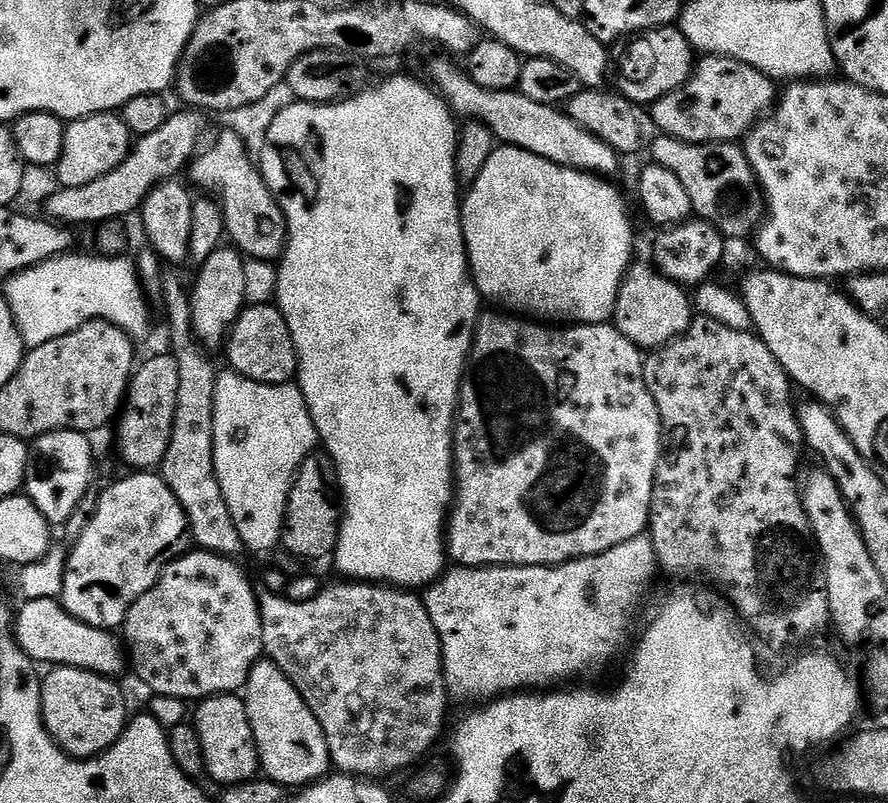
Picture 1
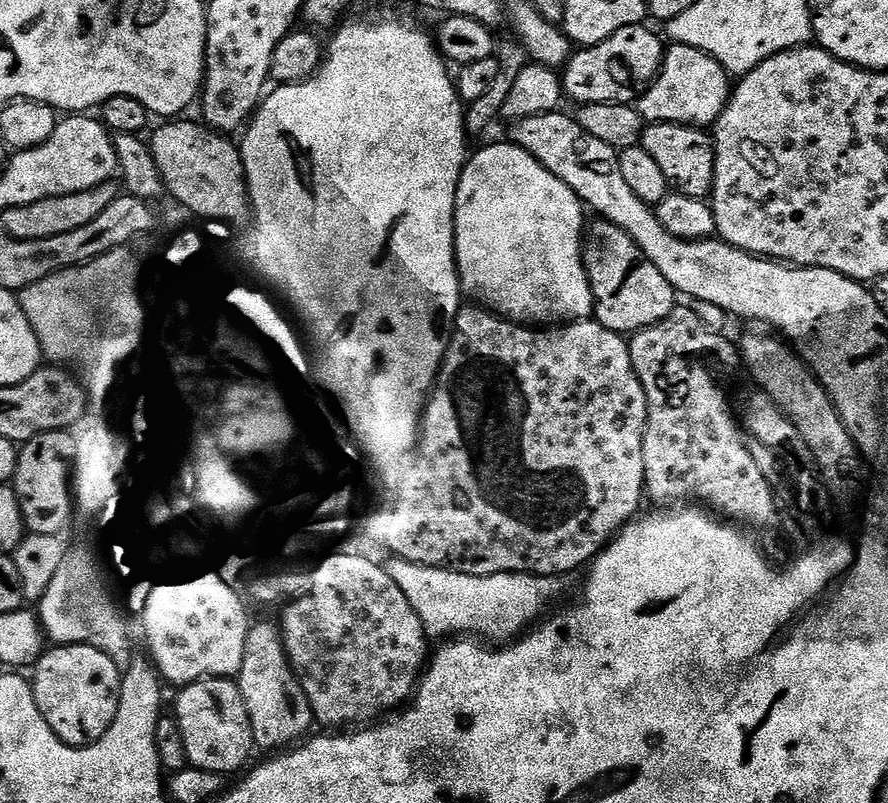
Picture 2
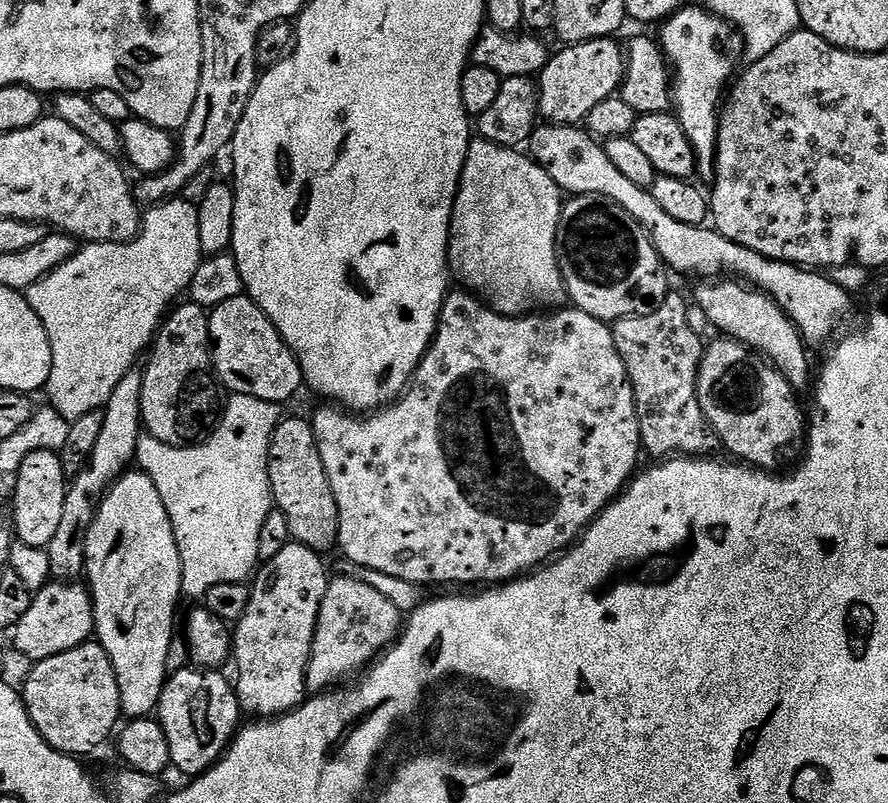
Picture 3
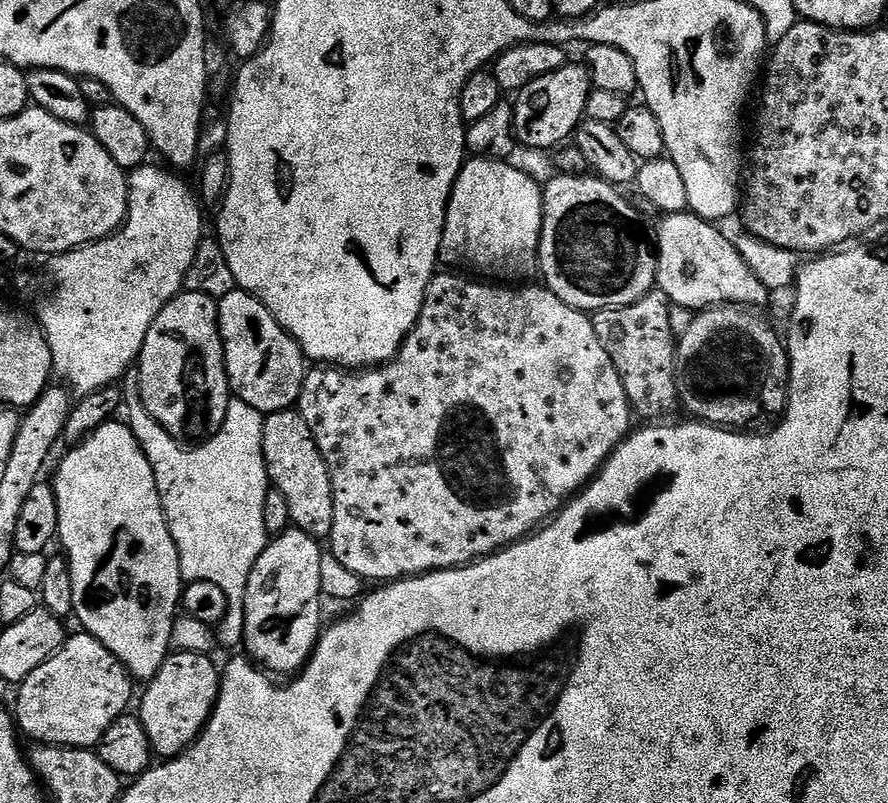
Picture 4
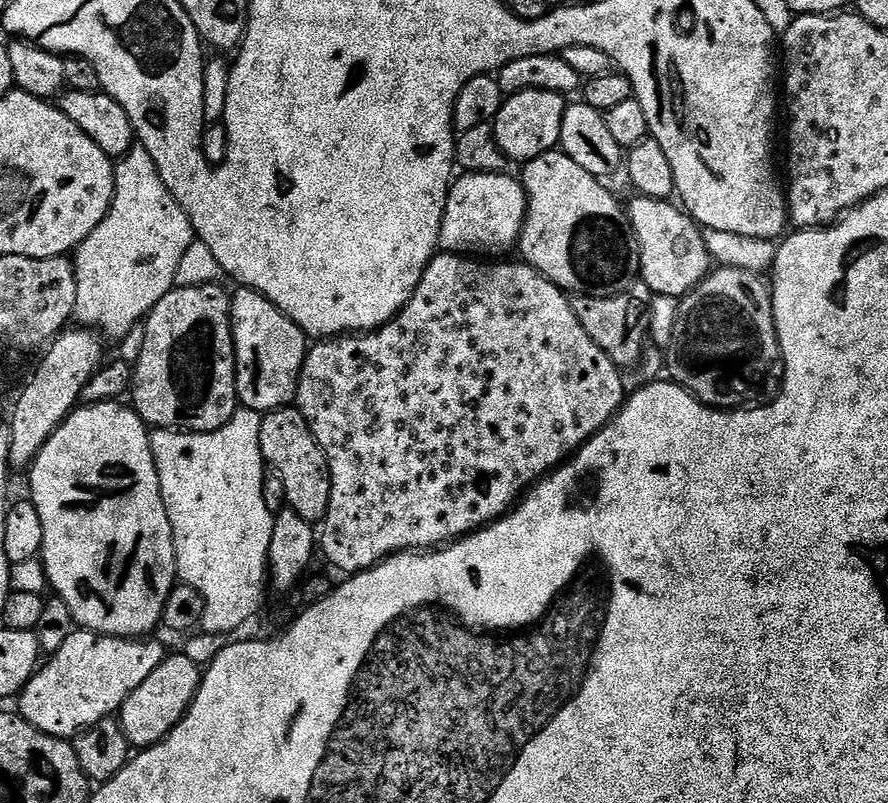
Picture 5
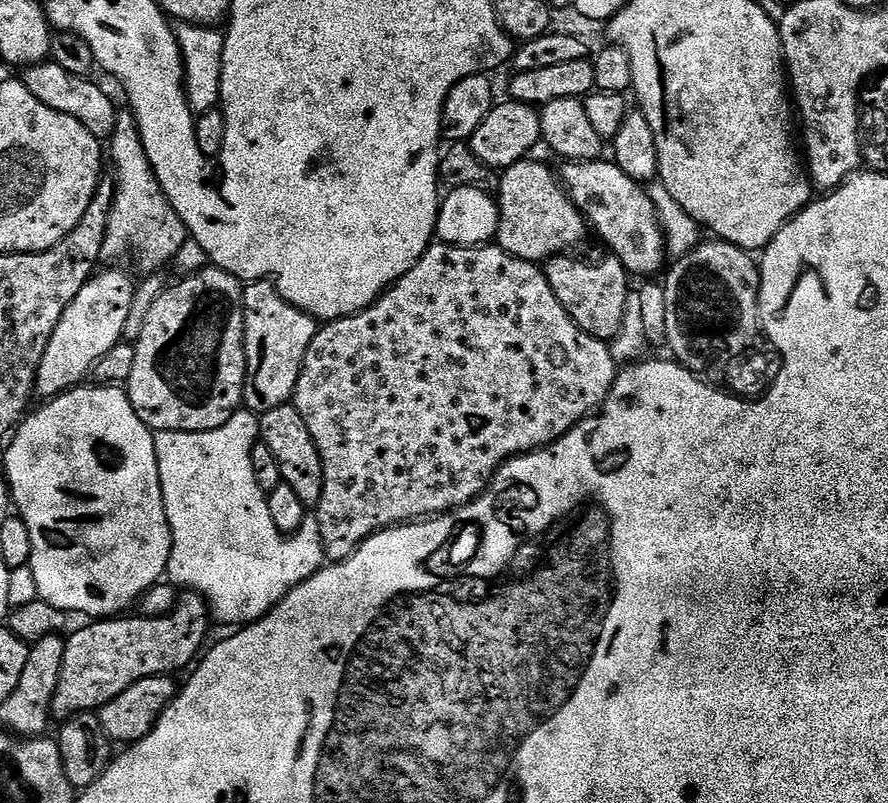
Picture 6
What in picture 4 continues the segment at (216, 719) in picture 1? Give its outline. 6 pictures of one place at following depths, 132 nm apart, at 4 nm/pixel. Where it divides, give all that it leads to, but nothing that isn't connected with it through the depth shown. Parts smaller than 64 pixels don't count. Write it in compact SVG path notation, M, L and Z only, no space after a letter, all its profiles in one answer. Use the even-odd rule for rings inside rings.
M173 651L162 662L158 674L147 681L145 688L148 689L140 700L138 715L142 726L146 726L146 738L150 738L150 746L157 757L181 756L208 725L220 693L222 675L212 658L208 654Z

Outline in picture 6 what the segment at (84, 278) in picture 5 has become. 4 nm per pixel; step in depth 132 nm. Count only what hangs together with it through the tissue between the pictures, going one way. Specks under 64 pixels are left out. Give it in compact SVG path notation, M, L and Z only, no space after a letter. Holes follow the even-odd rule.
M117 111L116 129L111 134L110 143L112 160L116 163L116 197L110 210L110 222L106 226L103 259L116 260L127 252L133 252L136 264L144 274L163 269L163 264L175 256L176 268L181 275L192 275L207 267L208 255L196 240L189 238L188 228L160 189L158 178L150 166L150 158L146 158L140 132L136 129L136 117L131 111Z

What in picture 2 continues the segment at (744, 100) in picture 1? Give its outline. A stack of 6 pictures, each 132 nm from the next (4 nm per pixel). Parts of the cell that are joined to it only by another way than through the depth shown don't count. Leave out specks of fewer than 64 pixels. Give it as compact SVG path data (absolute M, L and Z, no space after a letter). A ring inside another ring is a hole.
M669 43L656 81L635 101L634 107L648 124L684 124L687 128L708 130L724 113L733 91L730 73L710 53Z

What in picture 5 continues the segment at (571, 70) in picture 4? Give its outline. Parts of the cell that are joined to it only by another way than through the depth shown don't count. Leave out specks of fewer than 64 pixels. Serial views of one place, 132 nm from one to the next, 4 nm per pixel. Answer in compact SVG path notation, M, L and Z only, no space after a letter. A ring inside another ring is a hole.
M522 90L511 93L491 123L498 146L509 161L527 162L553 151L560 142L565 107L565 97L558 92Z

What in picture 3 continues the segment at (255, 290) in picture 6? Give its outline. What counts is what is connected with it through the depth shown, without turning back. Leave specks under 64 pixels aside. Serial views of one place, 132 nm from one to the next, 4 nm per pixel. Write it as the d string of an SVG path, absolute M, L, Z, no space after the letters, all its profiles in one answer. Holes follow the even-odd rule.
M248 295L230 298L211 309L208 321L214 371L219 383L229 393L262 398L262 402L284 406L302 388L304 375L296 353L280 337L274 322L270 322L266 313Z

